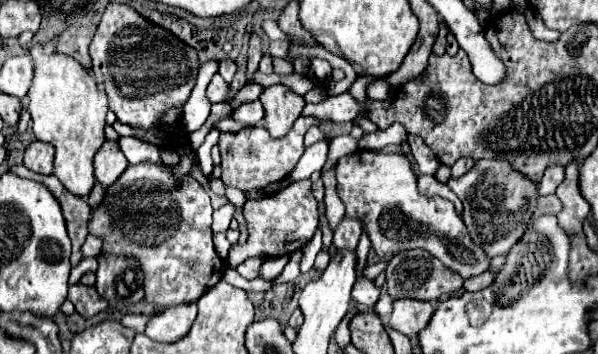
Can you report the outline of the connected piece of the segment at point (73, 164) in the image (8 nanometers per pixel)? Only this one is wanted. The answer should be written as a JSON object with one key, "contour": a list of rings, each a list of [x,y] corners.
{"contour":[[[33,44],[27,54],[33,60],[35,66],[35,78],[33,78],[33,86],[29,88],[27,94],[27,108],[31,112],[31,120],[33,120],[33,132],[35,138],[41,142],[49,142],[55,148],[55,170],[53,174],[61,180],[61,184],[77,196],[87,196],[95,184],[95,176],[93,176],[93,156],[99,150],[99,146],[103,144],[105,136],[103,136],[103,128],[105,128],[105,114],[109,110],[107,106],[107,96],[105,92],[101,92],[95,84],[95,78],[89,74],[87,68],[83,68],[81,64],[77,64],[75,58],[65,56],[65,54],[57,54],[53,52],[51,56],[45,54],[43,44]]]}

